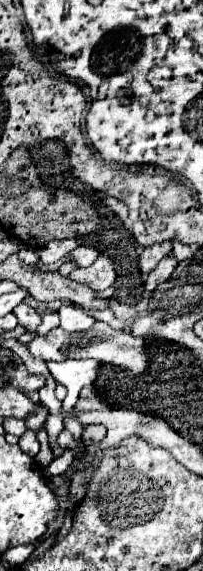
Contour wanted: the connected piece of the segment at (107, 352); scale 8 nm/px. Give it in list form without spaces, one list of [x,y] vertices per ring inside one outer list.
[[[96,321],[94,327],[90,327],[88,331],[74,331],[74,333],[66,333],[60,327],[52,329],[48,335],[36,335],[32,341],[24,343],[30,351],[32,357],[40,357],[42,361],[66,361],[66,359],[96,359],[98,363],[106,363],[106,365],[116,365],[122,367],[126,371],[130,371],[132,375],[142,375],[146,371],[148,365],[148,355],[144,351],[144,339],[142,337],[134,337],[128,331],[118,331],[112,329],[110,325]]]

